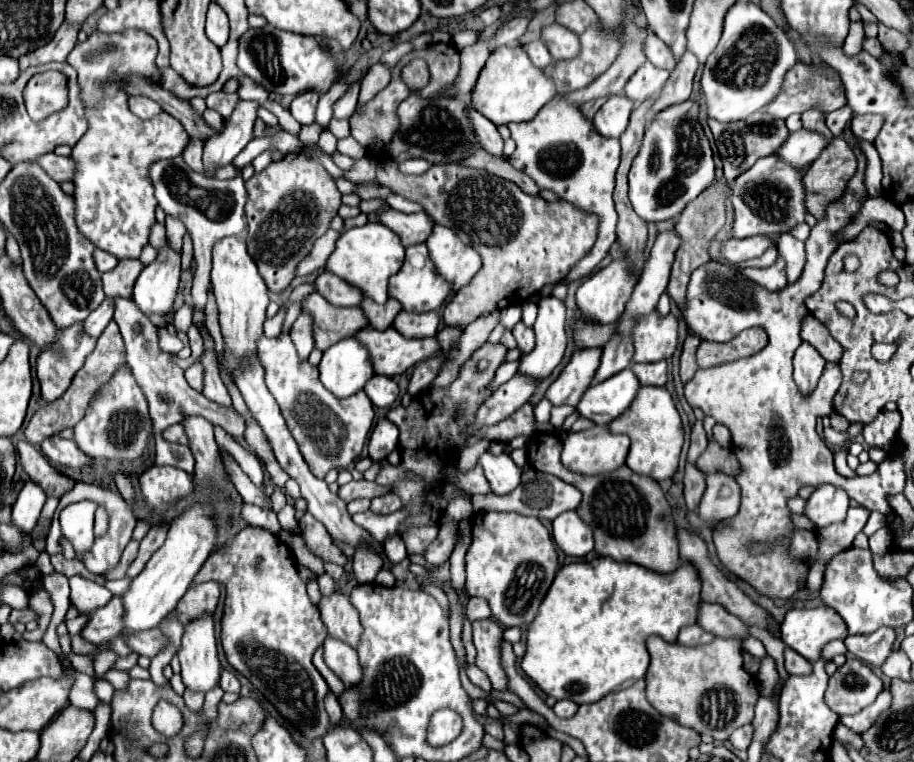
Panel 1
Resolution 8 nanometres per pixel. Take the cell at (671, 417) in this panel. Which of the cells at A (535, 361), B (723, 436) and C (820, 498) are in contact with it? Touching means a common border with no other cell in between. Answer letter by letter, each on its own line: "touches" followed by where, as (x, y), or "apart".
A: apart
B: apart
C: apart

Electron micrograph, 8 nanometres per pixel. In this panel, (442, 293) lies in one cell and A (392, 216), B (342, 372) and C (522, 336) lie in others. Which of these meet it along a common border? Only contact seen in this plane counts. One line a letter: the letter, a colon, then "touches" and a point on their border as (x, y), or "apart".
A: touches (414, 243)
B: apart
C: apart

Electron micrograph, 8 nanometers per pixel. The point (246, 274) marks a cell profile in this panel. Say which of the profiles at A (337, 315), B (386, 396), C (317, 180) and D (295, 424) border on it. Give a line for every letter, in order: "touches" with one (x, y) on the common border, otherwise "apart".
A: apart
B: apart
C: touches (256, 266)
D: touches (257, 342)

